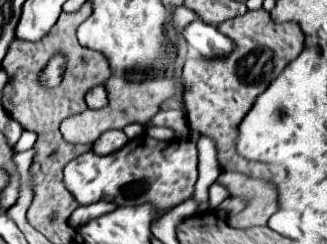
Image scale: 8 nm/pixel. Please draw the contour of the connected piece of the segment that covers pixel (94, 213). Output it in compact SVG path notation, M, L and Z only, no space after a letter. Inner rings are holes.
M96 202L96 204L90 204L90 206L80 206L80 208L74 210L74 214L68 218L68 222L70 222L72 228L78 228L86 220L94 220L94 218L108 214L108 212L114 212L114 210L118 210L118 206L112 204L112 202Z

